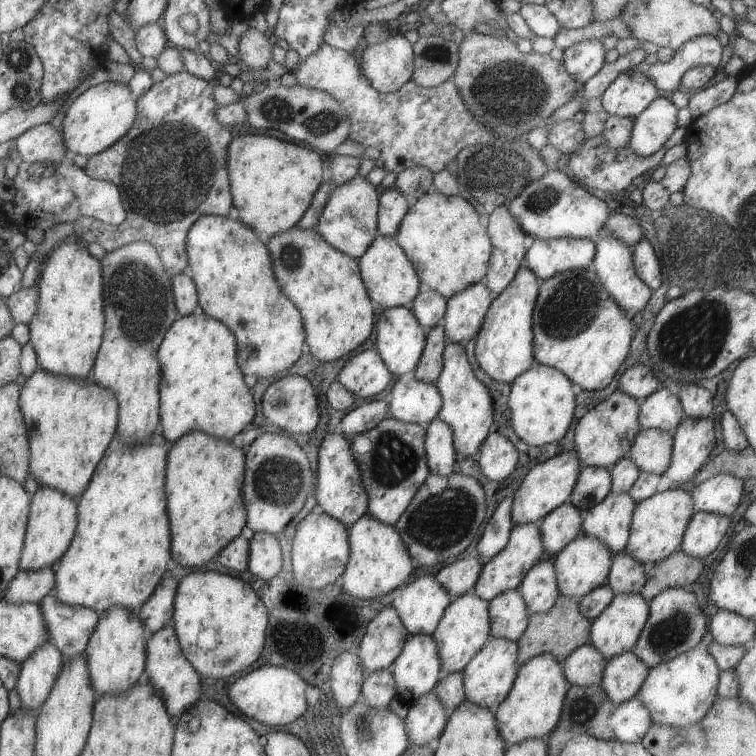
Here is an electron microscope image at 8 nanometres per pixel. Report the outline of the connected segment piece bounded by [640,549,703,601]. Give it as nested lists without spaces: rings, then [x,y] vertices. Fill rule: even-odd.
[[[677,549],[659,562],[644,564],[646,581],[640,593],[646,601],[650,601],[666,588],[679,587],[690,590],[689,586],[697,580],[701,568],[703,564],[699,558],[690,557],[681,549]]]

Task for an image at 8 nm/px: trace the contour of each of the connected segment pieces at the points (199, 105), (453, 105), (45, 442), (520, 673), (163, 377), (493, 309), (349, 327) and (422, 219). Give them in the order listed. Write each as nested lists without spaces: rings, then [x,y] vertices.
[[[185,69],[173,74],[165,75],[160,81],[154,82],[141,96],[136,97],[136,119],[132,122],[129,130],[120,136],[113,144],[105,147],[97,154],[88,157],[88,161],[84,167],[84,171],[92,178],[100,181],[113,183],[120,190],[122,205],[124,206],[125,218],[118,225],[108,225],[107,223],[98,222],[91,217],[76,218],[73,223],[73,231],[79,243],[84,246],[89,242],[98,243],[104,252],[111,252],[120,246],[133,241],[147,241],[157,251],[158,257],[161,259],[165,272],[170,276],[187,271],[188,254],[186,253],[186,234],[189,227],[203,215],[221,215],[226,216],[229,208],[232,206],[232,196],[230,195],[230,184],[228,183],[228,172],[226,165],[227,145],[231,140],[229,127],[223,126],[216,121],[214,110],[216,109],[215,100],[211,94],[213,86],[205,79],[189,74]]]
[[[327,43],[320,44],[316,52],[298,61],[292,70],[296,78],[296,84],[310,89],[319,89],[330,94],[345,111],[350,120],[348,138],[361,143],[366,147],[377,147],[380,150],[385,172],[399,174],[403,169],[411,165],[417,165],[429,169],[433,174],[441,169],[447,162],[456,158],[456,154],[465,147],[487,144],[497,137],[476,121],[464,107],[452,78],[444,80],[434,87],[422,87],[412,79],[409,79],[401,88],[390,93],[377,92],[369,81],[361,74],[357,61],[351,54],[344,50],[333,48]]]
[[[36,368],[21,387],[18,403],[30,446],[30,476],[77,499],[116,434],[118,402],[111,389]]]
[[[549,653],[534,656],[519,666],[509,694],[493,713],[496,729],[506,748],[524,740],[546,738],[556,727],[569,686],[562,666],[563,663]]]
[[[205,313],[179,316],[163,335],[157,349],[160,379],[158,384],[158,413],[162,426],[162,435],[170,444],[182,434],[199,431],[209,436],[231,440],[237,432],[249,428],[255,414],[251,389],[243,381],[236,361],[236,340],[225,324]]]
[[[519,267],[513,280],[492,299],[486,310],[475,336],[474,356],[481,370],[494,381],[509,385],[518,374],[524,373],[535,362],[531,319],[533,305],[540,290],[538,281],[529,267]]]
[[[297,225],[292,226],[285,232],[273,235],[266,242],[266,247],[272,260],[274,277],[281,292],[299,310],[303,330],[306,333],[308,352],[311,356],[320,362],[333,362],[348,352],[353,352],[357,346],[367,340],[376,320],[371,300],[360,277],[358,259],[334,249],[314,227],[302,229]]]
[[[433,190],[422,194],[408,206],[394,237],[415,267],[421,284],[436,290],[446,299],[473,283],[483,281],[491,241],[486,228],[479,223],[477,212],[460,194],[443,196]]]

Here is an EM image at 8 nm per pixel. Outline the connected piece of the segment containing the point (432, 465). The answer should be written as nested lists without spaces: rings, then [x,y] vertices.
[[[435,417],[425,427],[424,449],[431,473],[447,476],[453,473],[455,453],[452,432],[446,422]]]

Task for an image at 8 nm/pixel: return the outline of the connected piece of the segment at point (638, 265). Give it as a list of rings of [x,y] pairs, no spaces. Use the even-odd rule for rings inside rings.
[[[641,239],[632,246],[632,261],[637,276],[653,291],[659,288],[661,277],[659,277],[659,261],[651,244],[647,239]]]

